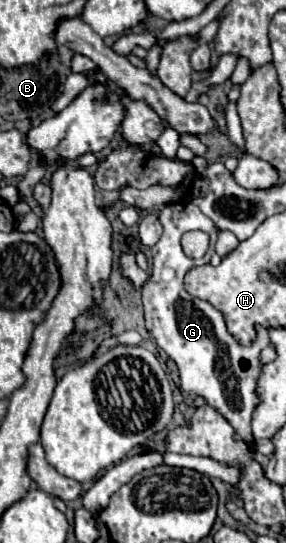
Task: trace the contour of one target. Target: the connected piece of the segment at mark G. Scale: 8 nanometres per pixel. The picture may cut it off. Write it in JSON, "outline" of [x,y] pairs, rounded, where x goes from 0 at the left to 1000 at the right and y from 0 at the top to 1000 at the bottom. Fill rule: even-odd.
{"outline":[[[608,372],[580,376],[552,394],[573,431],[524,457],[531,460],[531,508],[497,527],[497,560],[517,611],[545,622],[552,641],[566,641],[622,674],[629,685],[629,715],[664,729],[713,729],[720,744],[755,751],[825,792],[825,803],[881,814],[874,770],[881,755],[902,740],[895,726],[895,696],[909,689],[909,645],[944,634],[937,608],[923,600],[895,600],[902,615],[874,637],[846,637],[825,622],[790,608],[790,586],[776,575],[734,556],[706,556],[699,549],[664,545],[643,534],[643,508],[678,490],[727,486],[755,438],[769,431],[762,416],[720,401],[692,379],[671,372]],[[657,424],[713,424],[734,431],[734,460],[706,479],[657,475],[629,457],[629,438]]]}

